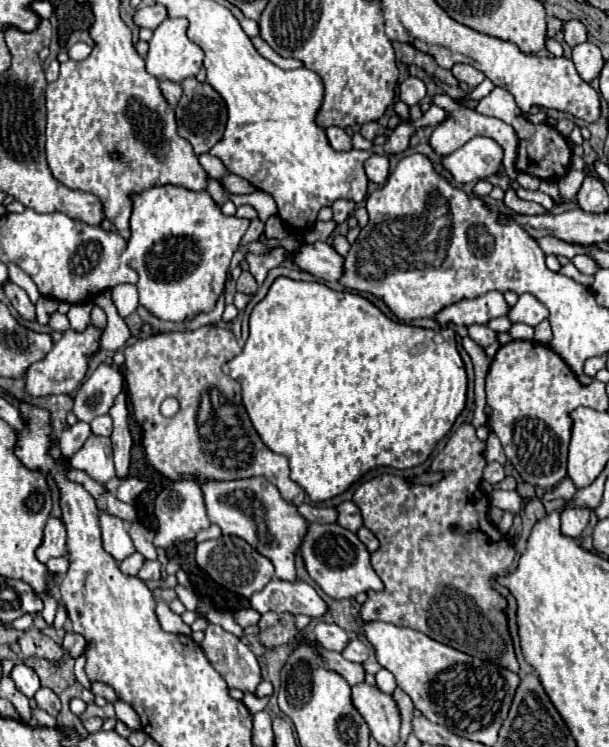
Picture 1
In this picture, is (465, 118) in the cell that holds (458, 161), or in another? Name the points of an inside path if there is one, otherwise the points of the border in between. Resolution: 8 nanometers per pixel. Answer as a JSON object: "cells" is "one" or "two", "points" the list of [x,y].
{"cells":"two","points":[[443,158],[460,149],[462,145],[465,145],[474,137],[488,136],[503,147],[504,158],[502,168]]}

